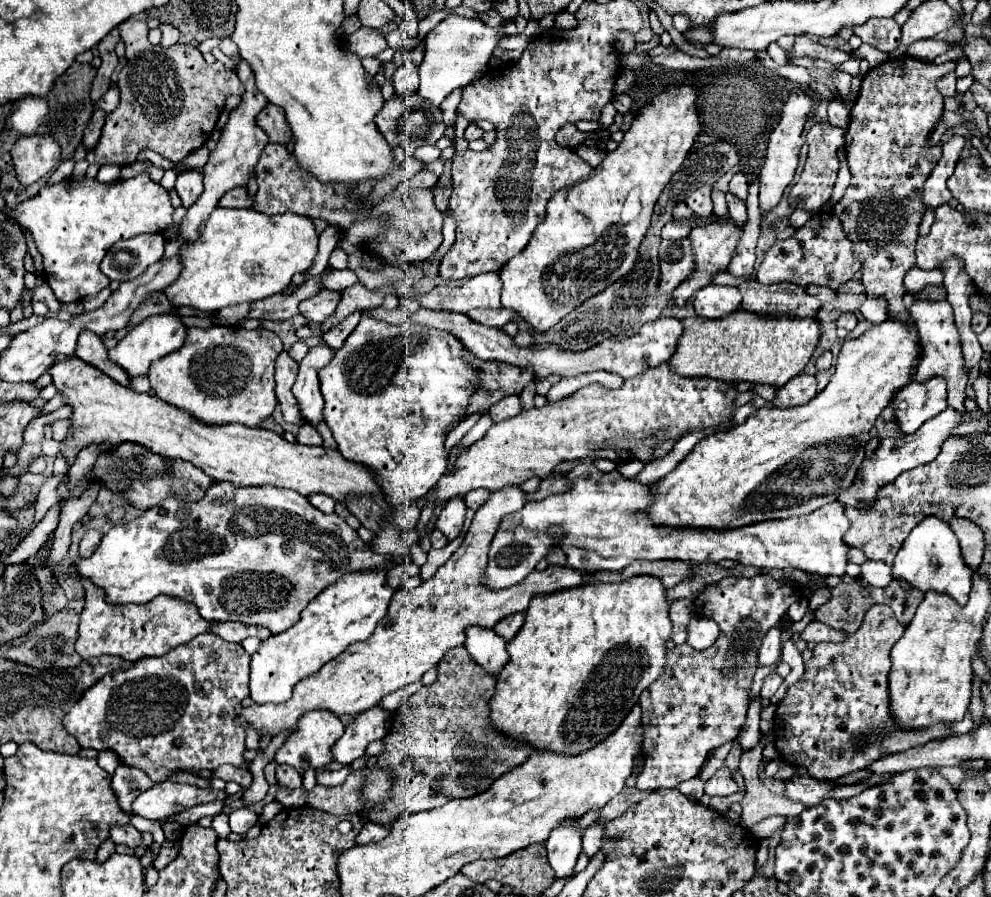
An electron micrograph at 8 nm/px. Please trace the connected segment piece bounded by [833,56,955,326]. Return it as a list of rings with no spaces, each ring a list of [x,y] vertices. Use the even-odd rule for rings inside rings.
[[[911,56],[895,58],[871,68],[862,79],[860,90],[851,108],[851,120],[845,134],[845,154],[851,168],[851,184],[845,190],[845,196],[833,206],[833,212],[839,216],[847,238],[853,244],[855,256],[861,260],[861,282],[865,286],[869,300],[885,300],[889,318],[899,320],[901,324],[911,326],[907,308],[903,306],[903,278],[915,266],[915,242],[919,236],[919,224],[925,212],[923,204],[923,184],[941,158],[941,142],[927,146],[927,140],[937,126],[943,114],[943,96],[935,88],[935,80],[951,72],[955,62],[945,62],[935,66]]]

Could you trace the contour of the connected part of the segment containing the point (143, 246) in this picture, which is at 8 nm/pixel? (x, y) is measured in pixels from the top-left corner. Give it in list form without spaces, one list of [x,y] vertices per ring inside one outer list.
[[[139,234],[113,244],[101,262],[101,270],[109,280],[125,282],[139,278],[151,264],[163,260],[165,238],[161,234]]]

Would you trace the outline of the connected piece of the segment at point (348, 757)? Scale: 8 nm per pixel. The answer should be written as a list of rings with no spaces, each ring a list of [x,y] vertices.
[[[379,706],[357,714],[357,718],[347,724],[345,734],[331,748],[333,760],[337,760],[339,764],[351,764],[359,756],[363,756],[369,742],[379,740],[387,734],[389,722],[391,714],[381,710]]]

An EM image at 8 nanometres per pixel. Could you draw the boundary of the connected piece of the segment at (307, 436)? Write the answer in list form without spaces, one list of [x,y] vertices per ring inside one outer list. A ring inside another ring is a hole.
[[[303,424],[299,434],[297,434],[297,442],[299,444],[307,444],[307,446],[321,446],[323,438],[311,424]]]

